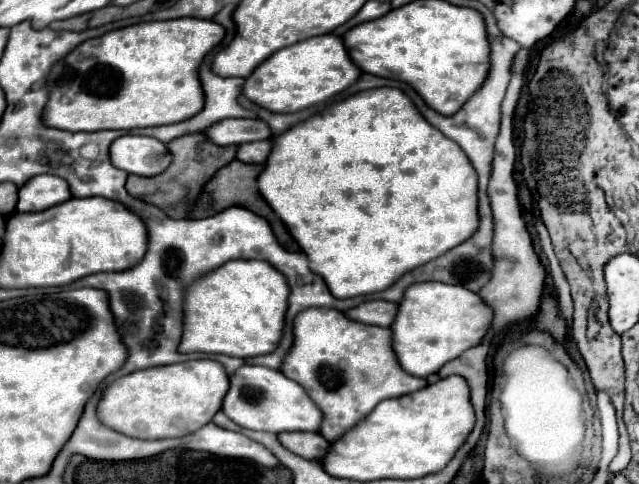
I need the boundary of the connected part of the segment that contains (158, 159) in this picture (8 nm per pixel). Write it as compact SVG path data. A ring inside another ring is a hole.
M123 135L115 139L109 155L115 167L143 177L159 175L171 163L171 153L167 145L155 141L155 137L145 137L145 135Z

